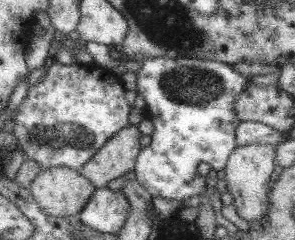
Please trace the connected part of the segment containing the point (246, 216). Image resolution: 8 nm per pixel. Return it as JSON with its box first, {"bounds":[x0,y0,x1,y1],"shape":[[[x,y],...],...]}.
{"bounds":[224,143,275,223],"shape":[[[250,143],[247,146],[235,147],[228,158],[224,169],[227,190],[233,197],[237,214],[248,223],[259,220],[268,213],[270,207],[268,198],[273,187],[271,174],[275,170],[275,157],[274,145]]]}

